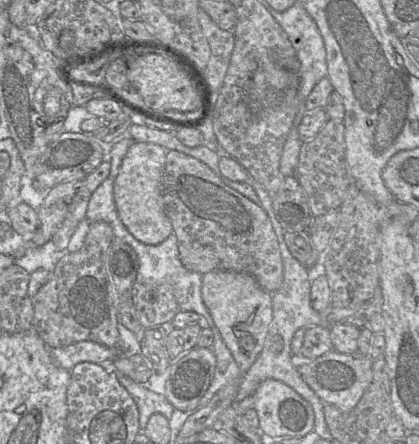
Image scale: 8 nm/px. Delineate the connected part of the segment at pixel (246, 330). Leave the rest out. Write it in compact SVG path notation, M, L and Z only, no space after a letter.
M213 270L202 275L202 298L240 370L249 370L263 349L272 321L272 294L250 274Z

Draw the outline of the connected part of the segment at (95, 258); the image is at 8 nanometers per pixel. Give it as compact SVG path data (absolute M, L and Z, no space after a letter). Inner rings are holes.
M92 222L80 250L62 257L51 272L50 279L32 297L33 330L48 348L61 348L80 341L121 348L119 322L141 340L141 355L155 371L164 373L171 365L166 337L174 327L168 322L145 329L140 323L133 305L133 286L138 268L139 260L134 249L116 237L108 223Z

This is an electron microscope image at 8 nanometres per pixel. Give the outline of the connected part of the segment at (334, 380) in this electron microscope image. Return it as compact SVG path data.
M333 349L313 360L303 359L309 358L301 356L300 352L293 355L293 363L297 366L303 380L324 403L333 404L344 411L349 411L356 406L365 389L373 381L373 359L358 351L343 354Z

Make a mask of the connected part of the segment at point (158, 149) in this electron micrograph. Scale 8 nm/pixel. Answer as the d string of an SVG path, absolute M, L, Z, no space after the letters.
M135 142L129 148L114 183L114 199L119 217L129 232L147 245L161 244L173 232L162 197L162 174L167 153L165 148L157 144Z

